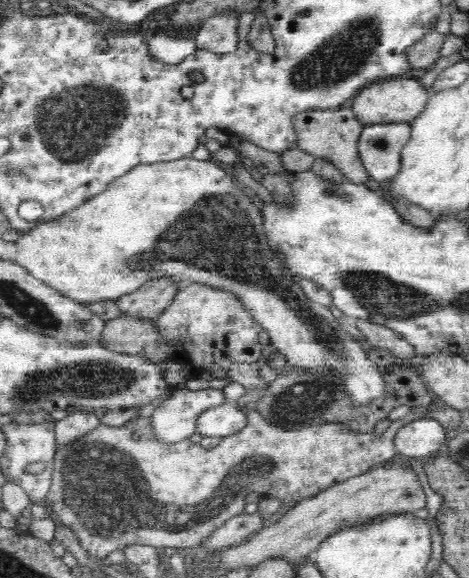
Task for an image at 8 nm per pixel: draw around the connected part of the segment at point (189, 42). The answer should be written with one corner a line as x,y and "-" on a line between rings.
158,30
148,42
150,59
170,65
182,63
188,55
192,55
197,49
193,33
180,31
174,32
173,35
166,35

